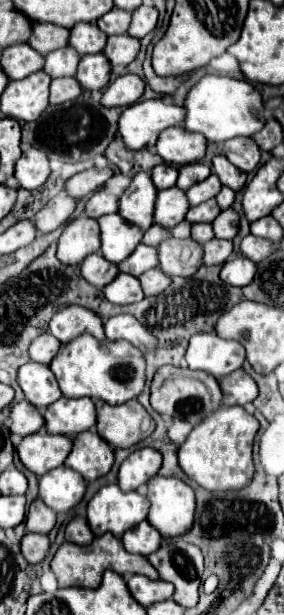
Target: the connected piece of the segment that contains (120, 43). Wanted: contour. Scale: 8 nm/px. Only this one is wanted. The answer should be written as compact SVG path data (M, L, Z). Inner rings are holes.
M116 34L116 36L108 36L104 54L110 60L110 64L130 64L136 54L140 50L140 40L132 38L128 34Z

